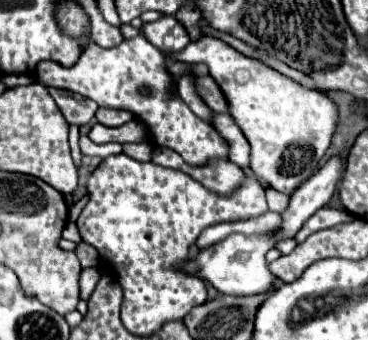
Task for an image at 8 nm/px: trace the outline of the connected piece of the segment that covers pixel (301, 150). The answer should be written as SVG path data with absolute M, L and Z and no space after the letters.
M208 35L192 41L172 59L204 61L208 65L210 75L228 99L230 115L250 141L252 169L260 177L262 187L274 187L292 195L318 169L338 123L338 105L324 91L308 89L266 63L242 55L222 39Z

